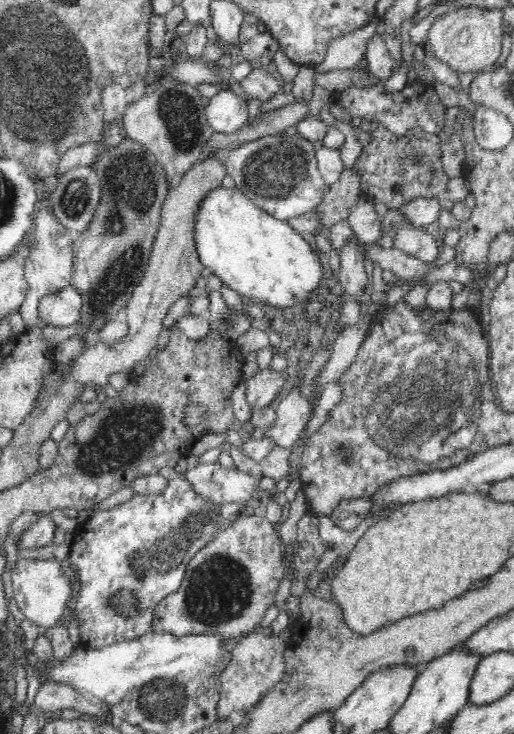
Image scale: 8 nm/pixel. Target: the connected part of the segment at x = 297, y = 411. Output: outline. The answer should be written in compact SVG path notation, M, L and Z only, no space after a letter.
M293 387L290 394L284 396L274 408L278 417L265 429L266 435L274 439L276 448L290 449L295 446L308 425L313 414L313 404L302 398L301 389Z

